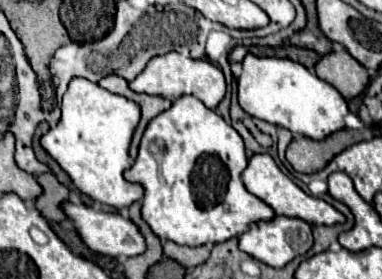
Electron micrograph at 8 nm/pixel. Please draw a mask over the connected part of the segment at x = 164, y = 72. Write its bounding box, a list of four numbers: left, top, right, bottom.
[128,53,226,109]

